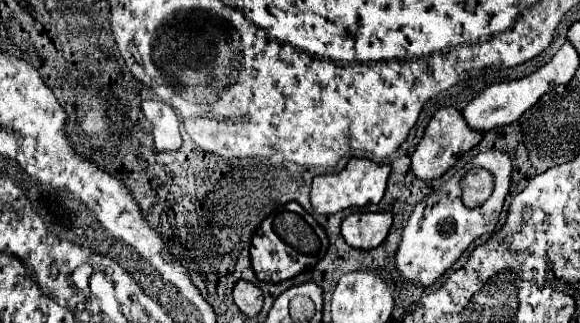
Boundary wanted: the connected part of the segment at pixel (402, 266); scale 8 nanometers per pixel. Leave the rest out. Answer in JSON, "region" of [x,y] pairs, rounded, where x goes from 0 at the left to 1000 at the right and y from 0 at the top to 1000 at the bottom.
{"region":[[[845,461],[834,474],[824,474],[807,511],[810,517],[834,517],[848,529],[852,542],[852,591],[845,616],[824,641],[824,647],[807,647],[797,616],[793,616],[793,579],[786,542],[772,554],[755,591],[745,591],[738,610],[731,610],[714,659],[707,666],[697,715],[693,715],[693,746],[683,777],[683,827],[693,839],[693,864],[710,870],[717,882],[745,882],[769,833],[783,820],[783,808],[807,771],[814,746],[821,746],[828,728],[852,715],[859,672],[866,659],[869,610],[876,604],[879,585],[879,542],[883,542],[883,492],[876,474],[862,461]]]}

